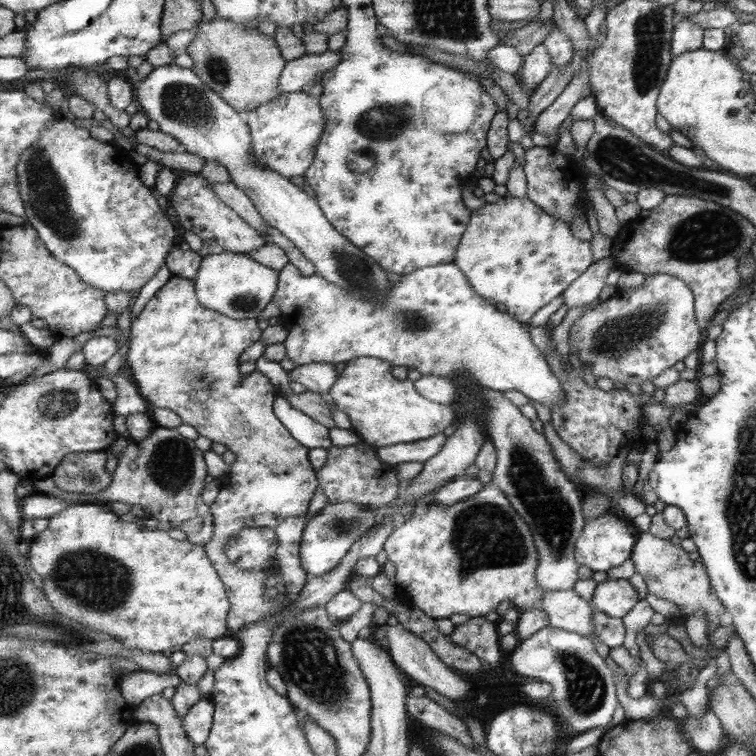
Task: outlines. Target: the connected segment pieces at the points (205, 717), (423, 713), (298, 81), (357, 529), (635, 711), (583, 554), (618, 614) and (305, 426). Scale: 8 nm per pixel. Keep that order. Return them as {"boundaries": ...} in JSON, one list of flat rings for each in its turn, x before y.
{"boundaries":[[[200,698,189,713,183,717,182,727,185,734,191,739,195,746,205,744,213,726,214,704,209,698]],[[405,674,402,675,402,682,408,688,407,714,411,716,414,722,418,722,454,738,465,748,474,748,470,732,459,718,451,716,445,709,435,704,433,700,426,696,414,697,411,695,409,691,414,683]],[[325,51,321,54,303,55,287,61,278,80,279,92,299,91,302,86,313,81,317,72,325,72,339,62,338,51]],[[331,502,324,506,313,518,306,521,303,529,301,548,301,566,307,576,321,577,325,572,334,570,342,561,349,547,357,542,359,537,366,535,378,524,383,509,370,508,355,502]],[[609,657,604,659,604,661,605,665,610,669,611,675,613,675,615,697,618,706,621,706,625,712,625,720,639,721,642,719,649,719,651,714,655,711,656,706,659,706,660,708,667,706,669,708,667,702,661,702,661,704,658,704,656,700,653,700,653,697,649,696,649,694,637,699,631,698,627,694,629,676,624,674,623,670,620,669]],[[606,512,583,525,581,534,574,542,573,558,578,566,586,566,592,572,607,572,623,564,631,556,634,550,633,544,637,544,637,540,637,530,633,528,631,520]],[[606,579,596,584,590,603,610,618,623,618,637,602,637,592,628,580]],[[281,394,275,399,274,414,291,437,308,450,328,449,331,446,328,429,311,420,302,411,295,410,295,407,292,407]]]}

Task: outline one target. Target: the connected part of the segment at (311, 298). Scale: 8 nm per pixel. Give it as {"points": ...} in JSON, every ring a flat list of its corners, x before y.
{"points":[[453,262,446,265,433,265,424,266,422,269,414,270,406,275,401,275,399,281,390,283,390,289,384,296,384,301,378,305,375,302,367,301,366,299,355,298,350,292,343,290,342,287,335,285,334,283,327,282,327,279,321,278,315,273,309,276,302,276,291,263,286,263,279,271,279,278,277,284,277,290,271,298,277,304,277,308,280,310,278,322,282,323,287,330,287,336,282,341,282,345,285,349,285,356,296,365,309,365,312,363,330,363,331,365,339,364,341,362,348,362,354,358,359,357,371,357,383,359,384,362,391,364,391,366,402,366,405,369,417,371,421,377,431,375,437,377,443,377,450,380,460,380,462,382,471,382,476,386,496,390,499,392,516,392,521,393,527,399,536,400,541,402,550,408,553,405,560,405,565,398,565,391,562,390,561,382,558,381,558,377,555,377,554,372,551,372,549,364,546,359,539,352,539,349,533,345,529,332,527,331,527,324,520,323,518,319,514,319,510,314,497,311,494,303,490,303,482,295,479,295,474,287,470,285,470,281,466,278,466,275,462,273,454,265]]}

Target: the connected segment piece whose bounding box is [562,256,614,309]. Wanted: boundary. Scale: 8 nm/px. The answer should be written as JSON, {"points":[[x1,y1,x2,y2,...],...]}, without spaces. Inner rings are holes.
{"points":[[610,256,600,258,581,273,563,292,563,302,568,309,573,306,583,306,598,301,597,296,605,286,605,278,614,266]]}

